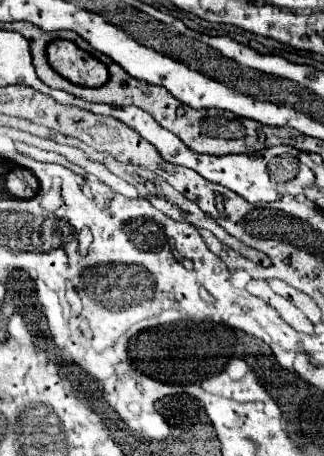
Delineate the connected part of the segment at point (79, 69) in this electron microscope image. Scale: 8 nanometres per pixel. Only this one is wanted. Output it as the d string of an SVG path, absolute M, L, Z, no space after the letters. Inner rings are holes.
M70 41L50 43L48 63L64 79L82 87L100 87L110 79L110 73L102 61L94 59L90 53L78 49Z

